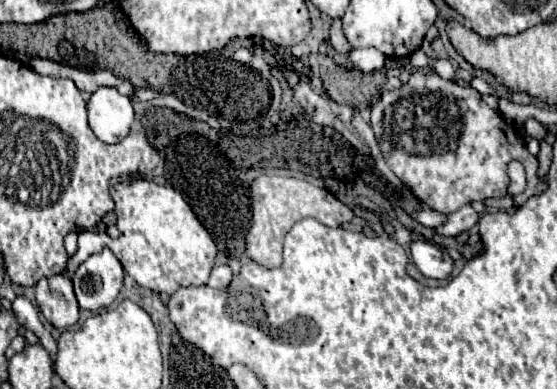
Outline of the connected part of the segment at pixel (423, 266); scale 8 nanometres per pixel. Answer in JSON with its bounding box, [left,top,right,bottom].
[411,240,453,280]

